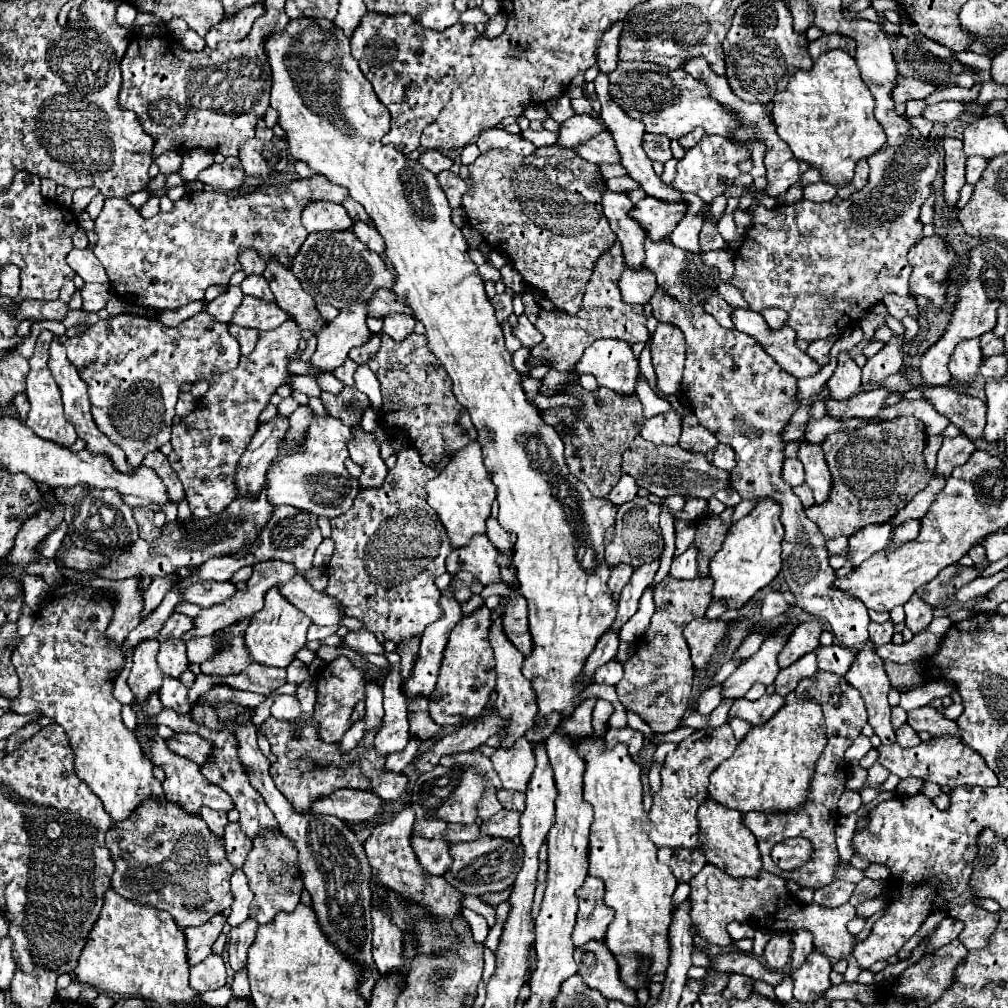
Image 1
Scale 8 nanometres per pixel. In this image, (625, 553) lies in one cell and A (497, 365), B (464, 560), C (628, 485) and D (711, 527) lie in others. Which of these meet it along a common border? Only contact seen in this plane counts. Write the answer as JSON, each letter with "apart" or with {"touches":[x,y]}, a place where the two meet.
{"A":{"touches":[604,559]},"B":"apart","C":{"touches":[627,500]},"D":"apart"}

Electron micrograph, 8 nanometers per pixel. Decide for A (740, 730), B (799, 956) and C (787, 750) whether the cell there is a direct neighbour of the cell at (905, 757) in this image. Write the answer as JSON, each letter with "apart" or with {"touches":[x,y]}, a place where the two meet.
{"A":"apart","B":"apart","C":"apart"}

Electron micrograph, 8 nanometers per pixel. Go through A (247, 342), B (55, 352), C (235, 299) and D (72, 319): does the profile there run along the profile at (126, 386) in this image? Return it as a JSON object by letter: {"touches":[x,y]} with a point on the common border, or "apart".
{"A":{"touches":[235,339]},"B":{"touches":[91,410]},"C":{"touches":[215,317]},"D":{"touches":[94,323]}}

